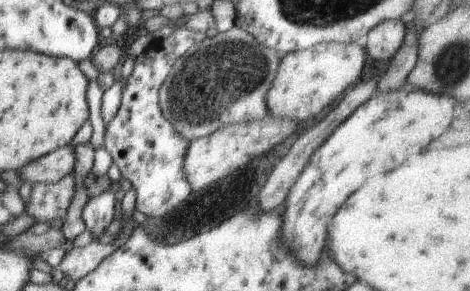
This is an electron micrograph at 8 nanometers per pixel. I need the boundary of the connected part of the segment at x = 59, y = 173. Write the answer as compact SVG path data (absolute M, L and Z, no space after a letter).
M65 145L47 156L30 162L17 172L23 183L29 182L32 186L42 183L50 186L50 184L59 182L68 174L73 173L74 166L73 147Z

